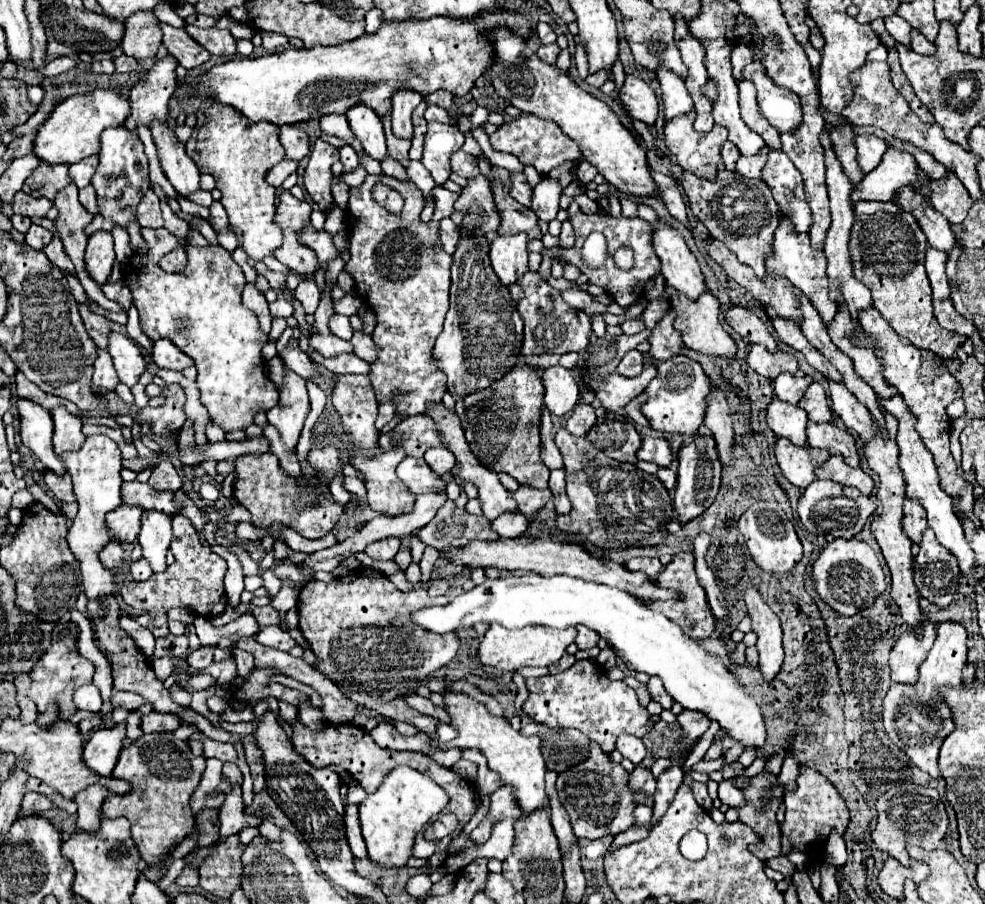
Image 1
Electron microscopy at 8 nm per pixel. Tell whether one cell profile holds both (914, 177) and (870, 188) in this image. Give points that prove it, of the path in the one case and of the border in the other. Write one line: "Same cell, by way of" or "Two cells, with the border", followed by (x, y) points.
Same cell, by way of (892, 182)

